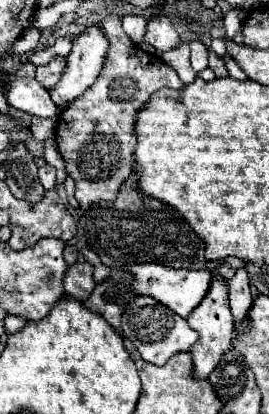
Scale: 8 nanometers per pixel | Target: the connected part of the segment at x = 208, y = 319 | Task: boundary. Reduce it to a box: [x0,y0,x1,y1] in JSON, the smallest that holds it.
[188,275,236,379]

